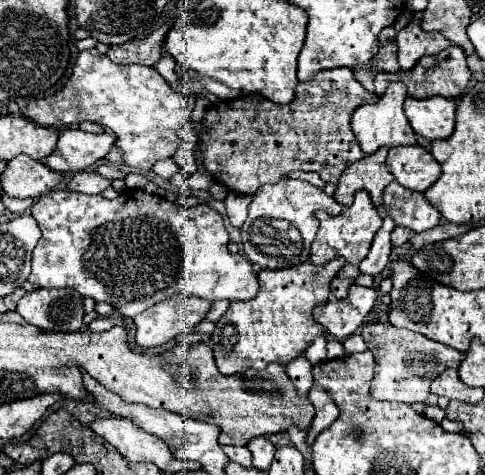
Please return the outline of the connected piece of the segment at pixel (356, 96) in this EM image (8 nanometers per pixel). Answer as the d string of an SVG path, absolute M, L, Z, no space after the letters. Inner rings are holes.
M332 68L322 70L308 84L298 84L294 100L286 106L278 106L270 100L262 100L256 96L240 96L234 100L220 102L216 106L210 106L202 118L200 142L204 148L204 168L212 174L216 182L244 196L252 196L262 184L276 184L292 170L318 172L324 182L336 184L344 168L364 156L364 150L358 146L358 140L354 138L354 132L350 128L350 116L356 106L372 104L376 100L378 96L368 92L354 78L354 72L350 68Z

